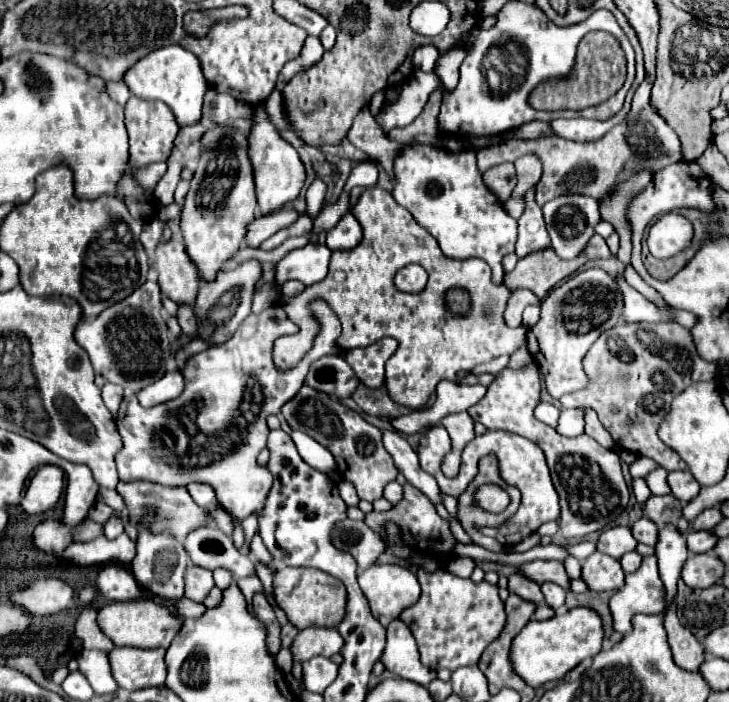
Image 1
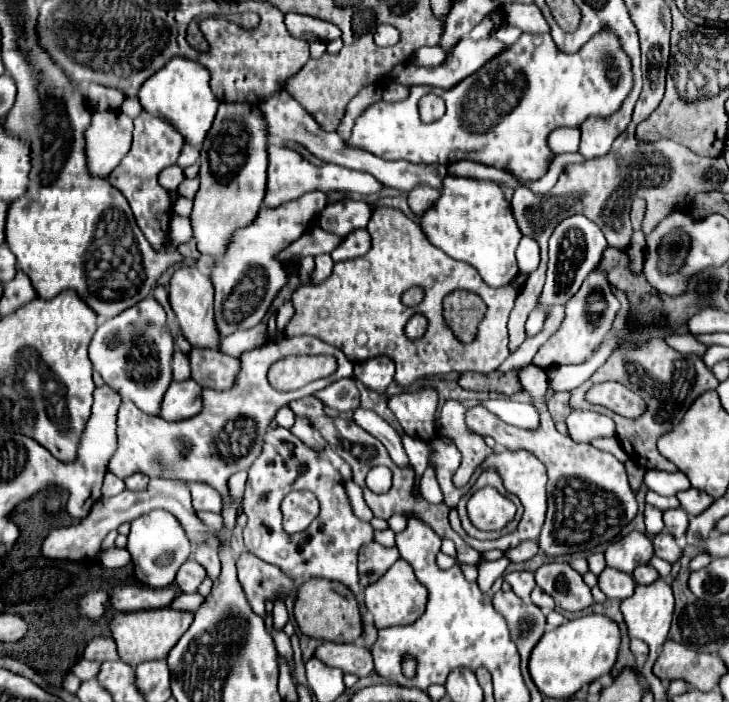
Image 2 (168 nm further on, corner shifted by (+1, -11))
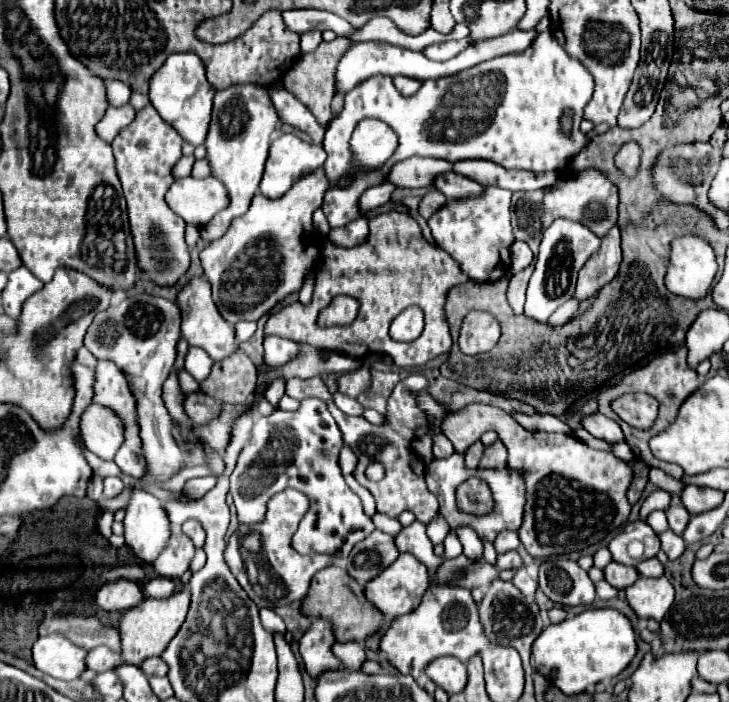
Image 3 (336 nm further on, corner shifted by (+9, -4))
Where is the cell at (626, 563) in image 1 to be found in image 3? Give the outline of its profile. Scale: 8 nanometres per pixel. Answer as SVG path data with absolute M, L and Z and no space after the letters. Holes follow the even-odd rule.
M648 558L648 560L640 562L636 566L636 570L638 570L640 576L654 576L656 578L656 576L664 574L664 566L658 562L658 558Z

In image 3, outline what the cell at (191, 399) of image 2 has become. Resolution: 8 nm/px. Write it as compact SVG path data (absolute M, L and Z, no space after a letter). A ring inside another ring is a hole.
M198 390L198 392L192 392L192 394L184 394L182 408L184 408L184 414L188 416L190 422L204 424L210 416L218 414L220 406L218 406L218 402L214 398L210 398L202 390Z

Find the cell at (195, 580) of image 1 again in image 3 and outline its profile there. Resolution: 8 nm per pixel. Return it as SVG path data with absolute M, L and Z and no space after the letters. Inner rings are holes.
M174 532L170 544L162 550L162 556L158 556L158 560L154 562L154 570L160 576L180 578L190 568L194 552L194 544L182 532Z

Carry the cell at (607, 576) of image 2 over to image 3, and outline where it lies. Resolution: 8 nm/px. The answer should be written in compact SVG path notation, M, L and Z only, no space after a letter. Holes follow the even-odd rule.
M610 562L604 568L604 580L610 586L614 586L616 590L624 590L624 588L628 588L630 584L634 584L638 580L638 572L632 566L622 566L618 562Z

